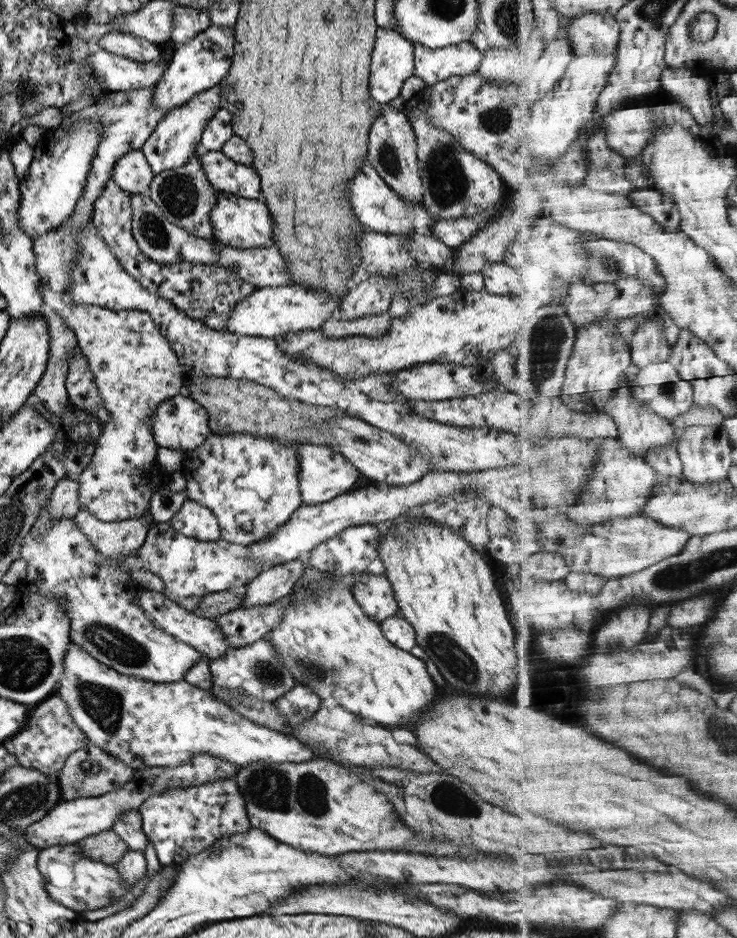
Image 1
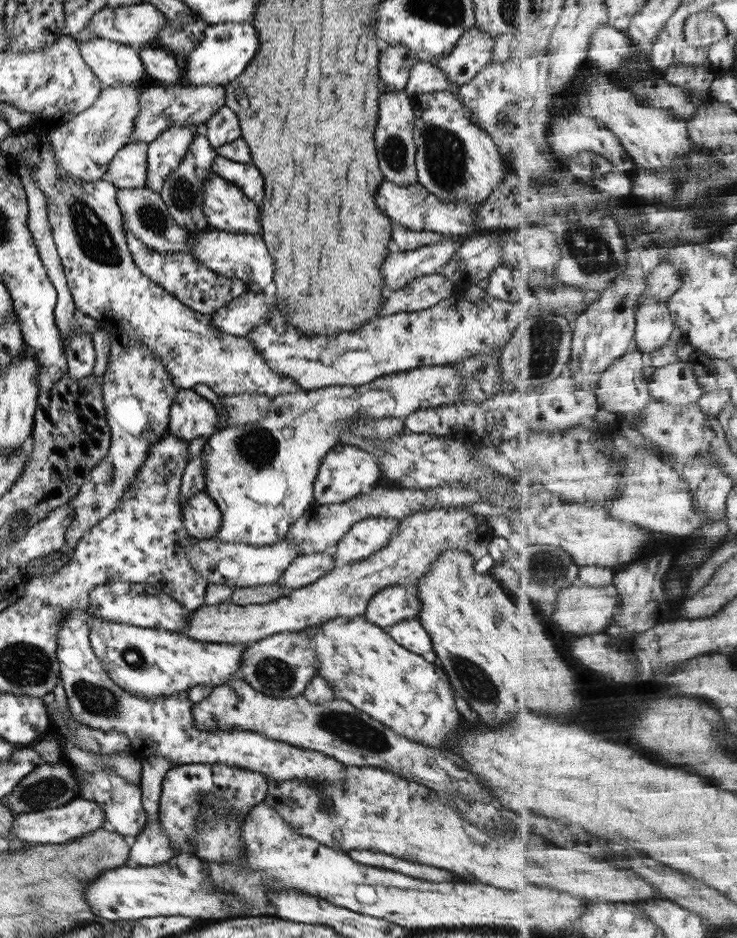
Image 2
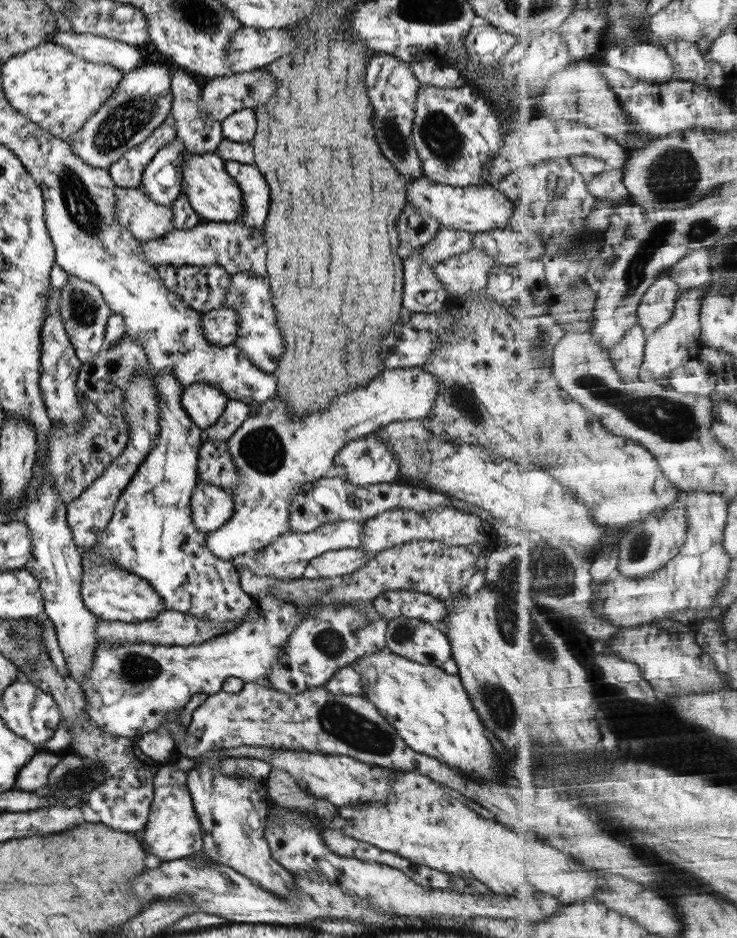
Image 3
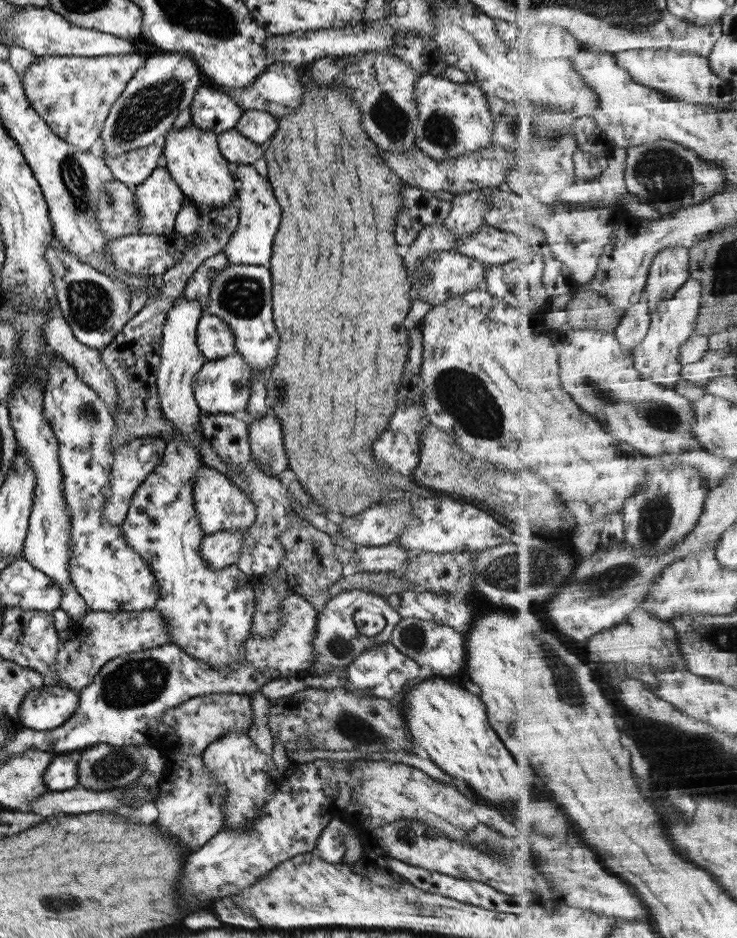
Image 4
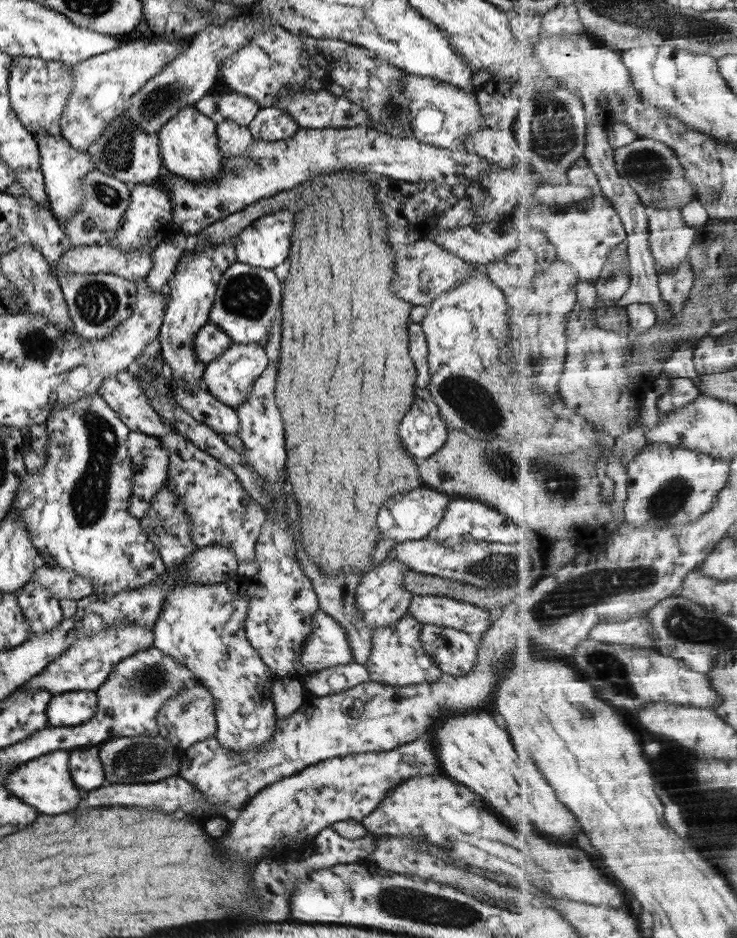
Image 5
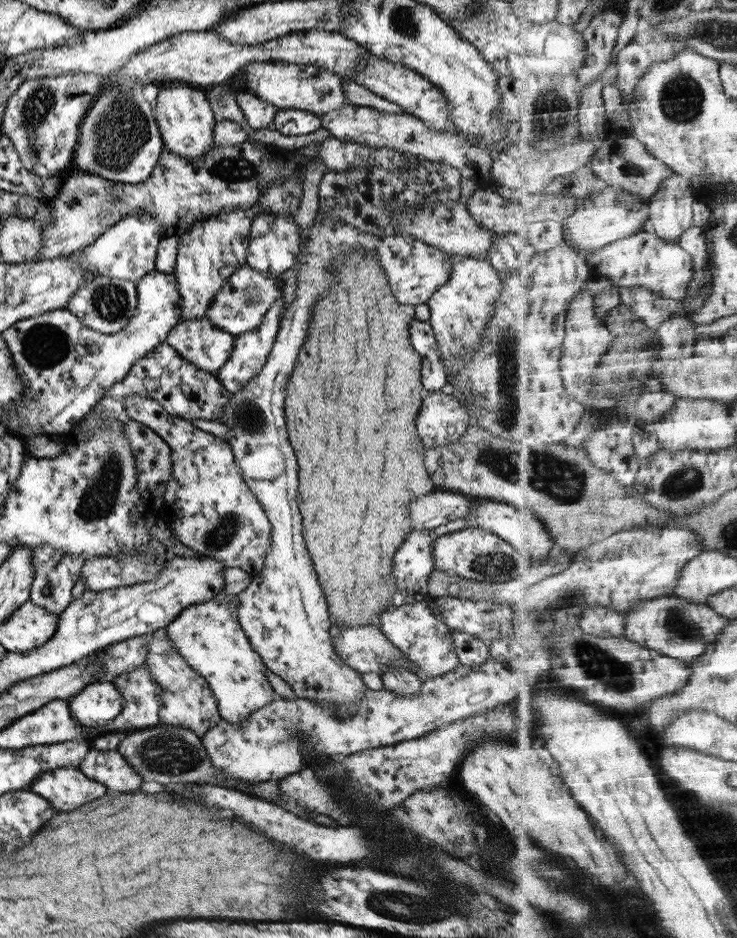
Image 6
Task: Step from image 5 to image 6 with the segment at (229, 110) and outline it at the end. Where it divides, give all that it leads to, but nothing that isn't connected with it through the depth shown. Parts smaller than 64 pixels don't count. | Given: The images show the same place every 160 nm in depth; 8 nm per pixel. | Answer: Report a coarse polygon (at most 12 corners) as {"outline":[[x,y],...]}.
{"outline":[[249,92],[234,99],[249,127],[270,129],[275,108]]}

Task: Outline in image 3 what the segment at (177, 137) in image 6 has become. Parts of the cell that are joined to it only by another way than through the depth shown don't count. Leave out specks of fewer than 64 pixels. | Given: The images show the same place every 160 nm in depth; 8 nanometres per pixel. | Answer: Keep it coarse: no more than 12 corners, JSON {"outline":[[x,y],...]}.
{"outline":[[215,152],[182,154],[181,190],[204,222],[235,223],[241,191]]}

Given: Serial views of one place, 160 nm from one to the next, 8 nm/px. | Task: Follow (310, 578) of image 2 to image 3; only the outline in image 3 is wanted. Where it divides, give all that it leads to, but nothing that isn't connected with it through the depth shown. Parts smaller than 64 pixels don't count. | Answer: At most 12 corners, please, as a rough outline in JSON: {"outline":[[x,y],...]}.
{"outline":[[337,549],[309,559],[321,578],[331,580],[353,572],[373,553]]}

